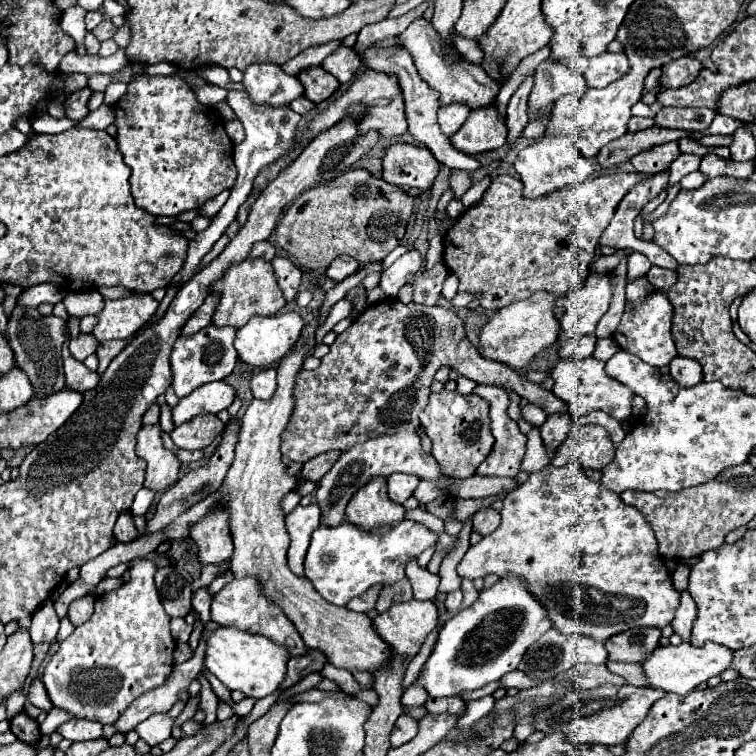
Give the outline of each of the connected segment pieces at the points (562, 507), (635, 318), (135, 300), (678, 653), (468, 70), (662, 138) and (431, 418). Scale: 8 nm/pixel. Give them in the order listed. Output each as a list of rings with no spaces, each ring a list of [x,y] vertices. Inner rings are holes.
[[[548,464],[540,472],[530,474],[518,490],[504,498],[500,514],[502,524],[478,544],[470,546],[464,554],[458,564],[460,578],[476,580],[486,574],[506,576],[508,572],[514,572],[522,576],[528,582],[530,592],[544,602],[556,630],[562,634],[592,636],[600,642],[636,626],[664,628],[672,622],[678,604],[678,590],[662,564],[662,556],[648,522],[636,508],[624,504],[618,494],[588,480],[580,464],[566,464],[562,468]]]
[[[656,290],[642,302],[626,302],[624,316],[616,332],[612,334],[612,338],[622,350],[632,352],[634,356],[638,356],[640,360],[644,360],[654,368],[662,368],[662,366],[668,366],[670,360],[678,354],[670,336],[670,320],[672,320],[672,306],[664,296],[664,292]]]
[[[138,294],[122,300],[106,300],[104,310],[98,314],[98,326],[94,328],[94,336],[98,342],[114,340],[114,338],[130,338],[138,332],[158,310],[160,302],[152,298],[152,294]]]
[[[682,642],[678,646],[658,646],[644,662],[640,662],[644,674],[646,674],[646,682],[652,688],[660,688],[666,692],[674,692],[674,694],[688,694],[690,690],[694,690],[698,684],[706,682],[712,676],[718,676],[722,670],[730,668],[732,662],[732,650],[724,648],[720,644],[714,642],[706,642],[704,646],[696,648],[688,642]]]
[[[418,18],[416,22],[412,22],[400,34],[400,40],[402,40],[404,48],[412,54],[422,80],[426,80],[440,94],[442,106],[468,104],[470,108],[488,108],[496,102],[500,84],[494,78],[490,78],[480,66],[474,66],[468,60],[464,60],[464,64],[448,64],[448,60],[444,60],[444,48],[442,48],[440,36],[436,36],[434,28],[424,18]]]
[[[648,128],[636,134],[626,134],[618,140],[612,140],[610,144],[606,144],[598,156],[594,158],[596,164],[602,170],[614,168],[626,160],[630,160],[632,156],[640,154],[642,150],[648,150],[652,146],[658,146],[662,142],[672,142],[672,140],[680,140],[680,138],[688,138],[691,131],[688,130],[668,130],[668,128]]]
[[[446,388],[440,392],[432,392],[426,408],[420,414],[420,424],[426,428],[428,438],[432,440],[432,456],[438,460],[444,474],[452,478],[468,478],[476,472],[480,462],[492,452],[494,436],[490,432],[490,404],[476,394],[460,396],[456,390],[448,392]],[[460,400],[466,404],[462,406]]]

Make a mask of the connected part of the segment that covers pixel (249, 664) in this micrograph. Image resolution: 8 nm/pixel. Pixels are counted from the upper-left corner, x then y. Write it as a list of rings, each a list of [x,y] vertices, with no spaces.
[[[222,626],[208,638],[206,668],[228,690],[240,690],[244,696],[264,698],[274,690],[278,690],[286,678],[288,660],[290,660],[290,654],[284,646],[260,634],[248,634],[230,626]]]

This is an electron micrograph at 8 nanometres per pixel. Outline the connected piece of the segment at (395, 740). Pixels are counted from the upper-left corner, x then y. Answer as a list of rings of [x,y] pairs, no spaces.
[[[402,714],[402,716],[396,720],[394,730],[392,730],[392,734],[390,734],[390,746],[392,746],[392,748],[398,748],[398,746],[410,742],[410,740],[416,736],[416,732],[418,732],[416,724],[418,724],[418,722],[416,722],[414,718]]]

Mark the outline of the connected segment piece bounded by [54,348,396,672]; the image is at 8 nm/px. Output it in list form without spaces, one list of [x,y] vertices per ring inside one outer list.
[[[306,348],[296,350],[288,354],[280,368],[278,368],[278,390],[272,400],[252,400],[242,416],[242,430],[236,444],[236,456],[234,462],[226,474],[226,480],[220,488],[220,492],[208,496],[206,500],[194,504],[184,516],[176,518],[172,526],[166,530],[160,530],[156,534],[140,536],[132,542],[116,542],[106,552],[96,556],[94,560],[86,562],[80,568],[80,578],[66,586],[66,590],[58,596],[54,602],[54,610],[60,618],[66,616],[68,606],[72,600],[86,596],[96,584],[106,576],[106,572],[112,566],[118,566],[120,562],[132,562],[136,558],[142,558],[158,548],[164,540],[176,540],[176,538],[188,538],[188,526],[192,522],[198,522],[212,506],[226,504],[230,508],[230,530],[234,538],[234,554],[230,562],[230,570],[236,578],[252,574],[260,580],[264,594],[274,598],[276,604],[286,612],[286,616],[294,622],[296,630],[300,632],[304,644],[308,648],[320,650],[328,656],[330,664],[336,668],[344,668],[350,672],[376,672],[380,668],[388,668],[388,664],[394,660],[394,652],[388,646],[388,642],[378,634],[374,622],[368,618],[368,614],[358,614],[348,608],[334,606],[326,602],[306,578],[300,578],[290,572],[286,564],[286,550],[290,544],[286,526],[284,526],[284,512],[280,510],[280,500],[286,492],[290,492],[296,486],[296,478],[290,476],[282,464],[280,454],[280,434],[288,424],[288,418],[294,408],[292,400],[292,386],[294,376],[302,368],[302,362],[306,358]]]

